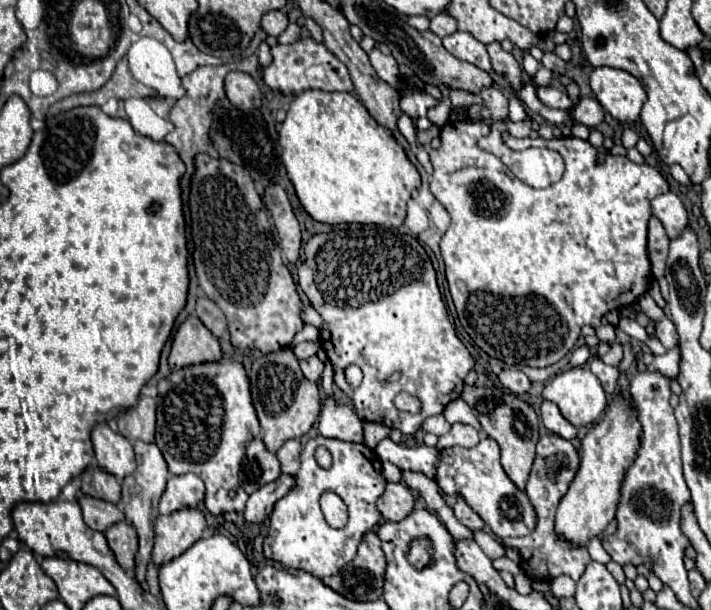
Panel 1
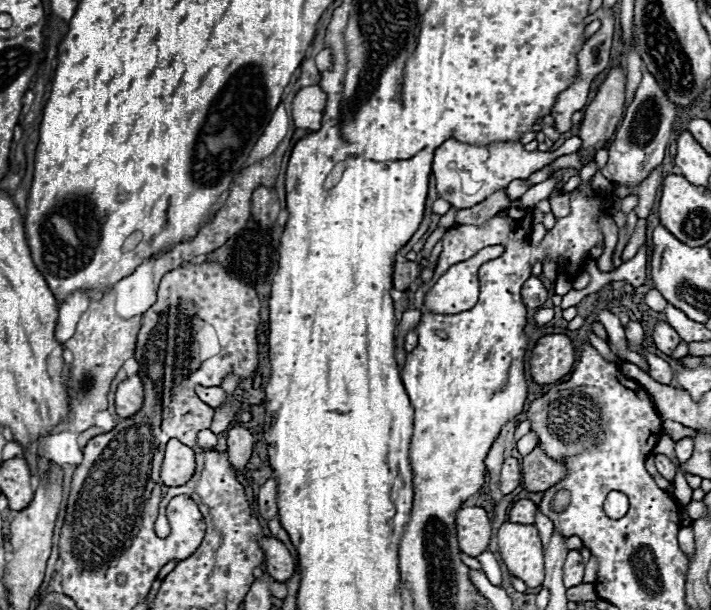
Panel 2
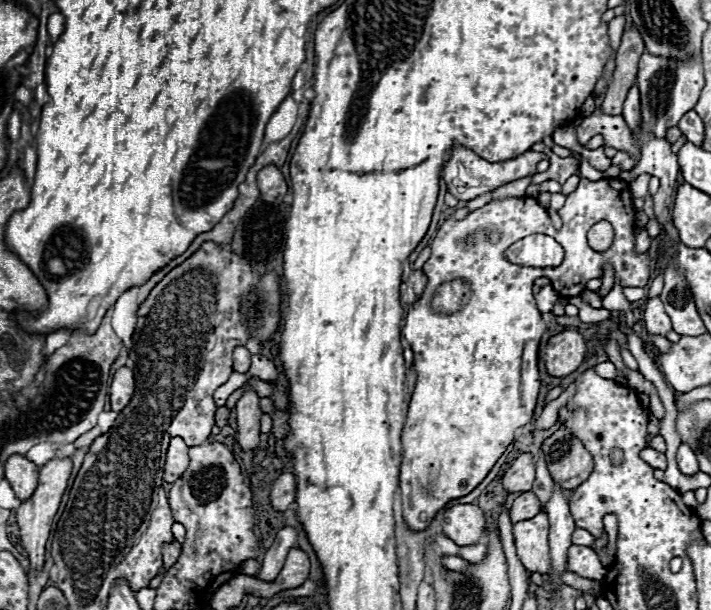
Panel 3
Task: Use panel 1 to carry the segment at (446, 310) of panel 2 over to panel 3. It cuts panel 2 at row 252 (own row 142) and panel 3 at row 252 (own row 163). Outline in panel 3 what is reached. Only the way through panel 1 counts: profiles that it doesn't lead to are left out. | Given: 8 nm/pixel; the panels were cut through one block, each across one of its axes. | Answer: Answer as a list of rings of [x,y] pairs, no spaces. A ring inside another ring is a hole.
[[[534,234],[514,242],[504,252],[504,258],[520,266],[546,268],[546,266],[558,266],[564,258],[564,250],[554,238],[544,234]]]

